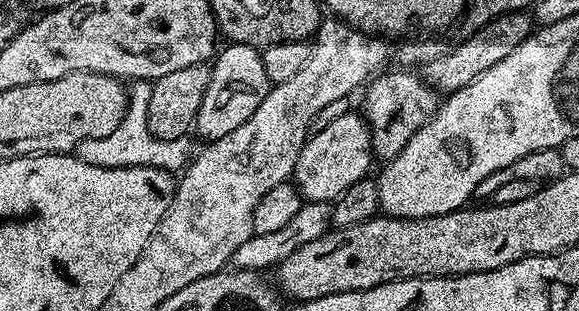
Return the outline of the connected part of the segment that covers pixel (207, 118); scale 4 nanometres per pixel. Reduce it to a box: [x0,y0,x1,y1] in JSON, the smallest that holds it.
[193,42,273,142]

